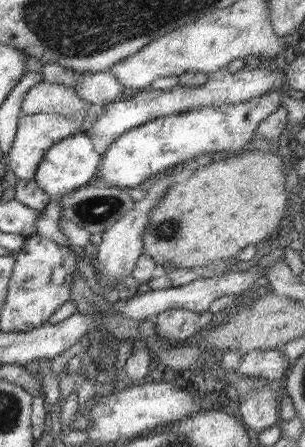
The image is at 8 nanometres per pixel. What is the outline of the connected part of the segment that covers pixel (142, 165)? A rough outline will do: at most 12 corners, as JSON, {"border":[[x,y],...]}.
{"border":[[278,91],[143,122],[97,180],[136,188],[201,154],[239,154]]}

